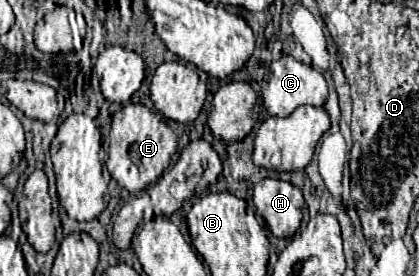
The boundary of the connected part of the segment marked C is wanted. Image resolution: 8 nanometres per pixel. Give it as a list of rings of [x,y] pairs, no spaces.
[[[282,55],[278,61],[272,61],[268,79],[262,85],[264,107],[274,117],[288,117],[296,107],[306,105],[306,103],[314,107],[322,107],[326,97],[328,97],[328,87],[326,87],[324,75],[306,63],[296,61],[290,55]]]

